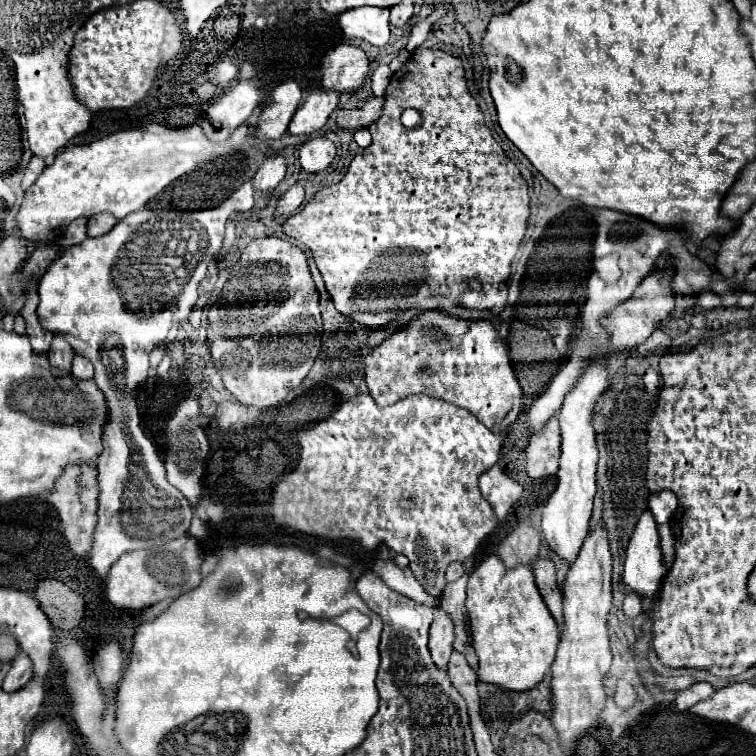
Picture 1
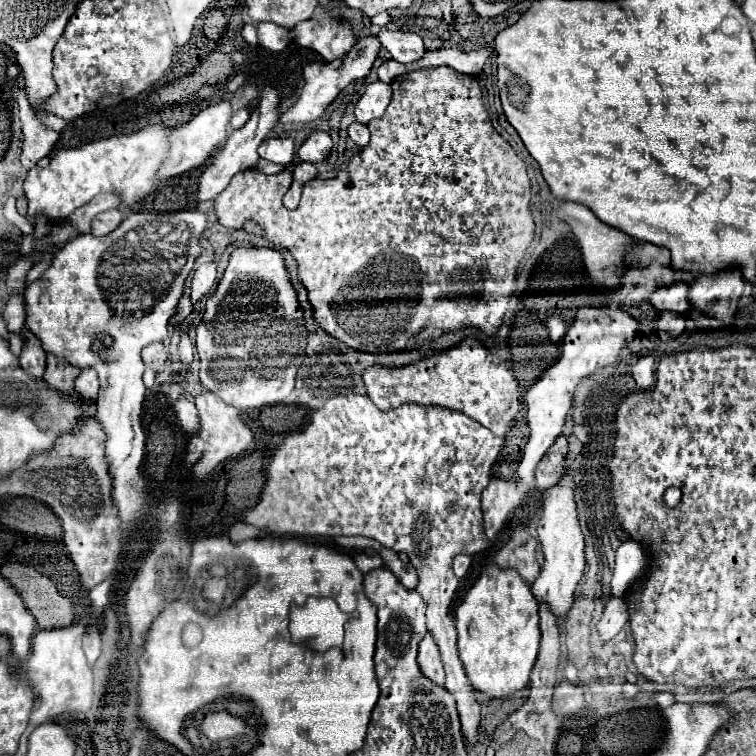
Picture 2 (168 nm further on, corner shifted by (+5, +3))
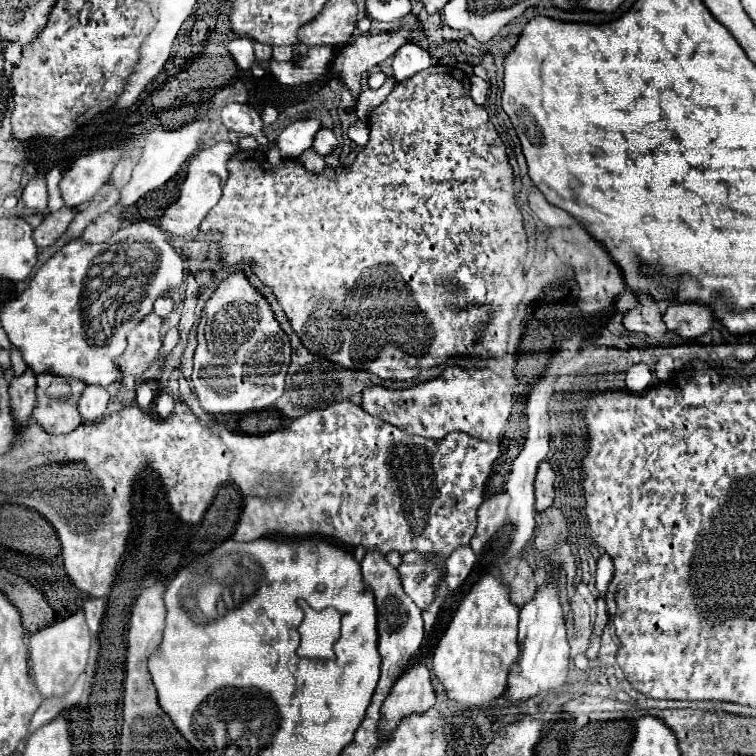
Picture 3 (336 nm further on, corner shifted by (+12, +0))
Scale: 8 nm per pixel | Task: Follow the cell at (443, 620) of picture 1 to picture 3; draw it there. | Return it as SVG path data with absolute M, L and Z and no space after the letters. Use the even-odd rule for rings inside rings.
M416 663L402 673L392 687L392 693L382 705L382 735L394 731L396 723L414 711L426 711L434 707L436 693L430 681L430 669L424 663Z

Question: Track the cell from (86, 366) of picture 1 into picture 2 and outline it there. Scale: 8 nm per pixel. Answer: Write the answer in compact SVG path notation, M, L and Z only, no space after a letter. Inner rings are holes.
M83 370L81 376L75 380L75 394L83 402L95 402L99 394L99 378L95 370Z

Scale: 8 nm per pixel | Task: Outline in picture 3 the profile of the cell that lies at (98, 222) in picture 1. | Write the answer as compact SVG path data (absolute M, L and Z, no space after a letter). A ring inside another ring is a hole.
M104 213L94 219L82 233L82 239L88 243L104 243L120 229L120 217L114 213Z

